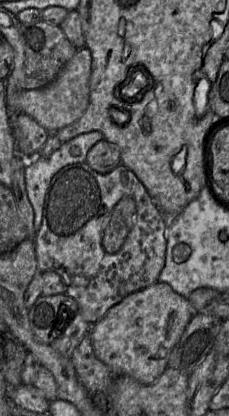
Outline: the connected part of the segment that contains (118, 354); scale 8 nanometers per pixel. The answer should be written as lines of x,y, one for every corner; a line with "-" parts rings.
156,282
134,291
91,324
89,334
94,354
116,376
130,376
142,384
151,384
168,367
171,352
193,313
188,298
175,292
168,283

